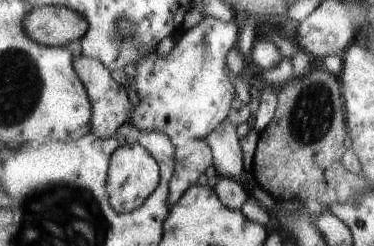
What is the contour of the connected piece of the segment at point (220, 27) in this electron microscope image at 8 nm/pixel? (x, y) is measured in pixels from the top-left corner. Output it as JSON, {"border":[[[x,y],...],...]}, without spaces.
{"border":[[[208,16],[194,29],[182,32],[179,35],[177,46],[167,56],[161,56],[157,49],[154,52],[138,49],[143,53],[136,63],[136,89],[141,102],[134,109],[131,122],[143,132],[168,134],[177,147],[177,168],[171,181],[172,208],[187,191],[200,183],[200,179],[204,179],[205,171],[212,171],[212,167],[216,168],[216,154],[212,149],[210,137],[227,121],[230,109],[232,109],[236,87],[232,83],[232,77],[228,77],[228,71],[226,71],[226,65],[228,65],[226,55],[236,48],[241,35],[243,35],[243,30],[239,19],[226,23]]]}

